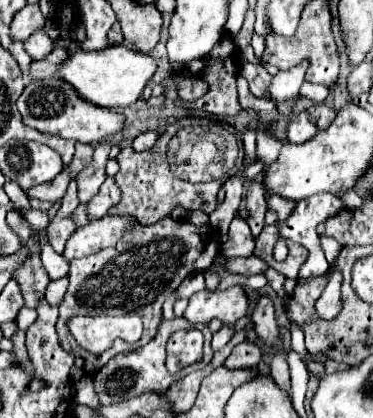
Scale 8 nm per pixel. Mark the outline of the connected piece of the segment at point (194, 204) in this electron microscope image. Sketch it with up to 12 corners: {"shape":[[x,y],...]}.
{"shape":[[175,125],[143,153],[123,147],[109,213],[153,225],[175,207],[219,207],[221,181],[187,183],[167,163]]}

